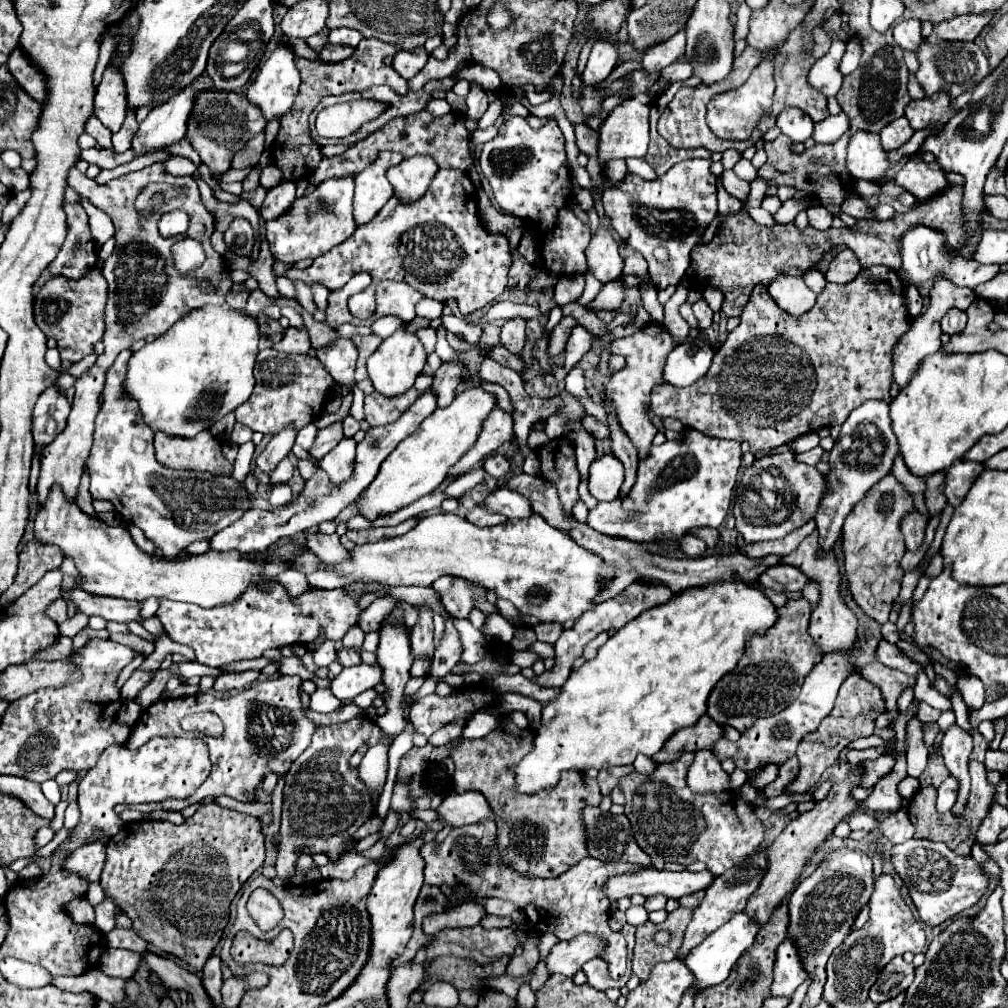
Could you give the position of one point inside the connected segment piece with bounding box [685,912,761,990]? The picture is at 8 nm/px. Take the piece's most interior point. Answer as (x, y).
(711, 961)

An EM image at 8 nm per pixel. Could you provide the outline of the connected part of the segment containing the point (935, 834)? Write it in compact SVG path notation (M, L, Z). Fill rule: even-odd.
M971 760L969 762L969 774L971 774L971 792L969 792L969 800L963 808L961 814L937 814L937 790L935 788L921 788L917 790L917 794L913 796L907 812L909 812L909 820L915 826L915 838L927 838L927 840L939 840L939 842L947 842L947 846L959 854L959 856L971 856L971 846L977 842L975 834L977 834L977 826L983 822L985 814L989 814L993 802L995 802L995 786L989 782L987 772L985 772L985 764Z

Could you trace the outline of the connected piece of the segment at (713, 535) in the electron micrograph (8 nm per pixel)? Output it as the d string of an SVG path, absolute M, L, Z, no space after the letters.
M695 528L691 530L691 534L695 538L701 538L709 548L715 548L717 546L717 538L719 538L719 532L715 528Z

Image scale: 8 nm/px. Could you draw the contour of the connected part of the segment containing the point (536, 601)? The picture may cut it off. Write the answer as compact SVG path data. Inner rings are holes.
M433 514L421 518L419 524L403 536L357 546L355 550L351 550L351 556L353 556L351 562L343 562L337 566L321 562L319 572L307 578L309 586L321 590L333 590L355 580L383 582L389 586L431 586L439 576L451 574L483 584L485 588L493 590L497 598L513 602L513 606L521 610L521 614L535 616L541 622L559 622L559 624L563 624L565 620L577 620L581 618L583 612L591 610L591 606L595 604L593 598L599 596L599 592L603 590L601 568L609 566L603 562L601 556L585 550L583 546L577 546L577 542L573 542L569 534L565 534L565 530L549 526L545 518L541 518L539 514L531 514L531 518L523 518L517 522L507 520L505 524L489 528L473 526L471 522L455 514Z

